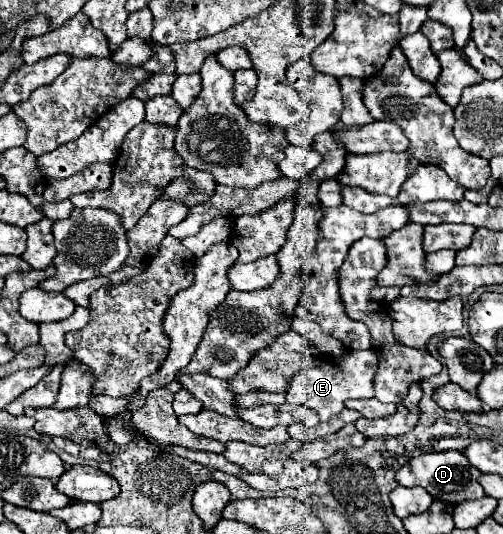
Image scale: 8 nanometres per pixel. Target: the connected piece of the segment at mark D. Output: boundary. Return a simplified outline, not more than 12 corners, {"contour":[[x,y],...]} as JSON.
{"contour":[[460,451],[428,453],[396,471],[434,499],[482,499],[480,471]]}

